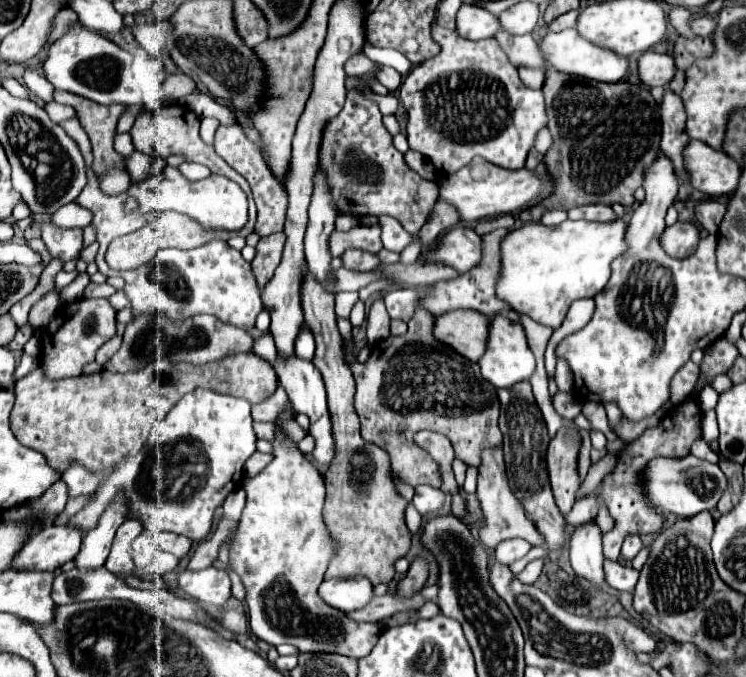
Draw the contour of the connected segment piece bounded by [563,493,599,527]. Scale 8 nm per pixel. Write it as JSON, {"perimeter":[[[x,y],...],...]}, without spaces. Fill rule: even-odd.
{"perimeter":[[[591,493],[591,495],[587,495],[585,499],[575,501],[573,509],[571,509],[569,513],[565,513],[563,517],[565,517],[565,521],[567,521],[569,525],[577,527],[577,525],[583,525],[583,523],[587,523],[587,521],[593,521],[593,519],[597,517],[597,509],[599,509],[599,503],[597,503],[597,499],[595,499],[595,493]]]}

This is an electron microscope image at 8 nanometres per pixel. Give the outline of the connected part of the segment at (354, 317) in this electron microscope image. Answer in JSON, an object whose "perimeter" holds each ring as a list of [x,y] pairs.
{"perimeter":[[[357,301],[353,311],[351,311],[351,325],[353,327],[361,327],[365,323],[365,307],[363,307],[363,301]]]}

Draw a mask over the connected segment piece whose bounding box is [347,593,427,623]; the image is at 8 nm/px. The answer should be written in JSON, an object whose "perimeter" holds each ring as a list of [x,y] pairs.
{"perimeter":[[[415,593],[411,599],[403,599],[403,597],[395,597],[395,595],[383,595],[383,597],[373,597],[369,601],[369,605],[365,609],[359,611],[351,611],[347,613],[347,617],[351,617],[353,621],[381,621],[387,619],[399,611],[407,611],[407,609],[419,609],[427,599],[423,599],[419,593]]]}

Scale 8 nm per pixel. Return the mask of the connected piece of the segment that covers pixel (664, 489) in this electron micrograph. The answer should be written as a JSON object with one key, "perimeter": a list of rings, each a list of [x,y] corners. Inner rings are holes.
{"perimeter":[[[687,455],[685,459],[663,459],[657,457],[645,471],[645,491],[649,501],[661,513],[675,513],[681,517],[693,517],[701,511],[709,511],[717,505],[723,491],[727,489],[727,477],[709,461]]]}

